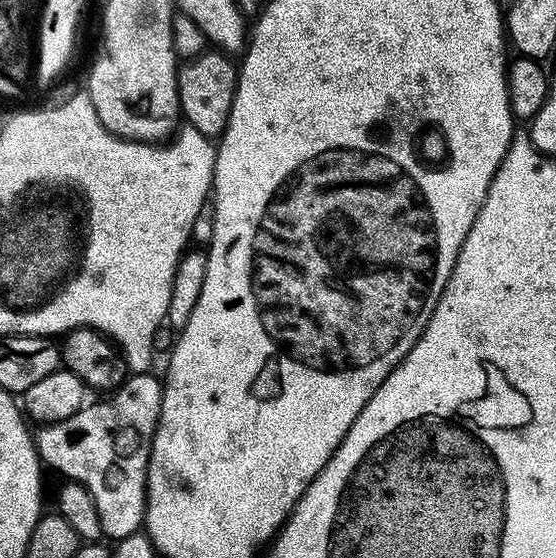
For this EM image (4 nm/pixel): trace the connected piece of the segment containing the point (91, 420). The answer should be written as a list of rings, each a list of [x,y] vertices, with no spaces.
[[[150,372],[131,373],[123,384],[106,394],[104,401],[96,405],[84,404],[82,409],[69,415],[69,419],[61,419],[38,426],[33,440],[39,450],[39,460],[44,466],[56,469],[67,481],[75,481],[84,485],[97,507],[97,515],[101,515],[103,537],[122,539],[132,537],[144,528],[143,512],[147,509],[147,468],[153,435],[157,431],[157,423],[161,415],[161,399],[163,383]]]

